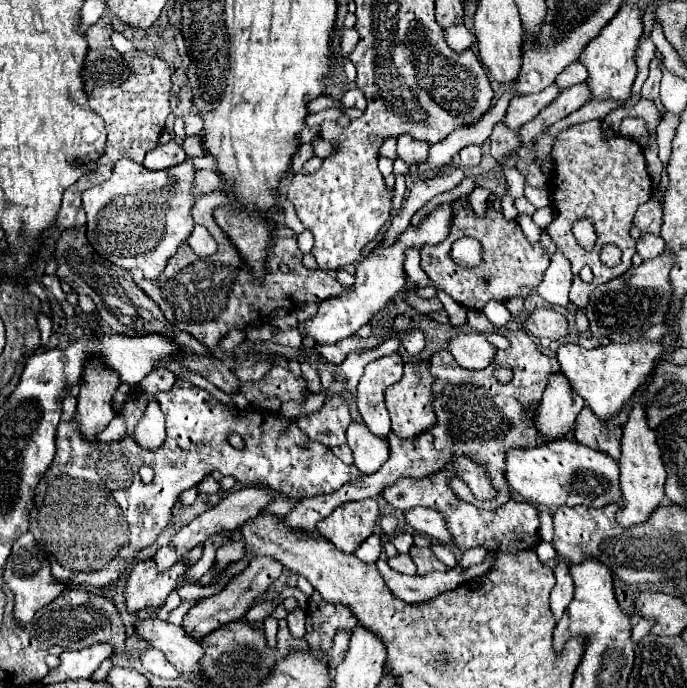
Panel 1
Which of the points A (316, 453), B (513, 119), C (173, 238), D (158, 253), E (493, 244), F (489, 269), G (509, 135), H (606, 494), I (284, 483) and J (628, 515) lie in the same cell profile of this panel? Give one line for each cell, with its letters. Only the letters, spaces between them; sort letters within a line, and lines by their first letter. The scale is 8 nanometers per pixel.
A I
B
C D
E F
G
H
J

